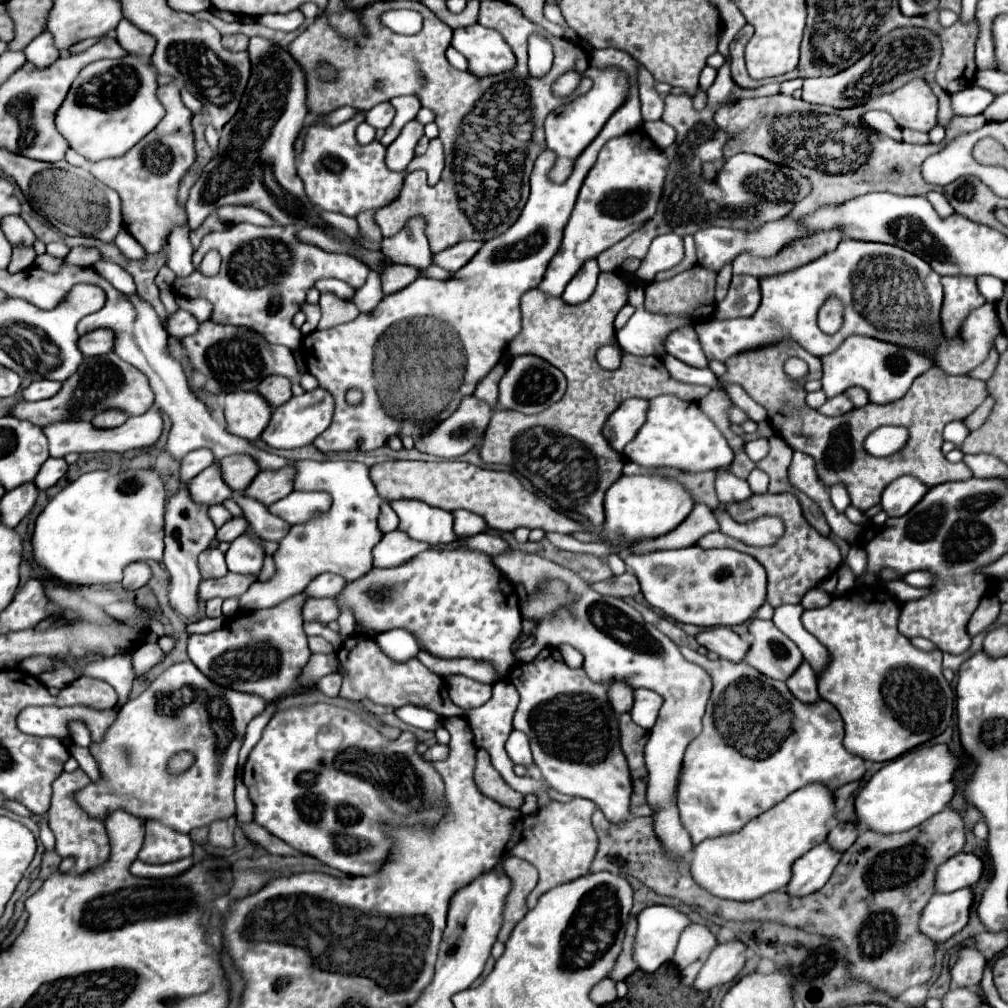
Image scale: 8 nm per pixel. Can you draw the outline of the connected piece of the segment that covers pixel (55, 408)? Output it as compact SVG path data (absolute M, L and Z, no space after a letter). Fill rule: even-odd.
M106 354L96 358L84 358L82 368L78 368L78 372L62 384L62 390L54 398L40 400L40 402L20 402L10 410L10 414L22 420L30 420L38 426L46 426L58 420L90 422L94 414L108 408L118 408L128 412L130 416L138 416L138 414L144 414L152 404L154 404L154 392L148 384L148 378L138 368L118 358L116 354Z

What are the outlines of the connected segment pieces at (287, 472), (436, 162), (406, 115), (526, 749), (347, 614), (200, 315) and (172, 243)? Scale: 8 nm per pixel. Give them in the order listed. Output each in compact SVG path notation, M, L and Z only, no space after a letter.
M286 466L280 470L264 470L246 488L246 496L254 496L262 504L270 506L276 500L282 500L284 496L294 492L294 472L294 466Z
M434 138L428 146L428 152L422 154L422 156L416 156L404 174L412 172L412 170L426 170L428 172L428 184L434 186L438 180L440 180L440 174L442 174L442 168L444 168L444 150L442 150L442 142L438 138Z
M414 96L395 97L390 103L394 104L394 108L396 108L396 118L390 124L390 128L386 130L384 138L380 140L384 146L390 146L396 140L396 136L400 134L400 130L404 128L404 124L410 122L410 120L414 120L414 116L418 114L418 110L422 108Z
M514 730L506 742L506 752L514 760L514 764L524 764L532 766L532 752L530 752L530 742L528 736L520 730Z
M350 608L342 610L342 614L338 618L338 624L340 624L340 636L342 636L342 640L354 634L354 614L352 614Z
M176 294L176 302L182 310L194 314L198 322L208 322L212 318L212 304L206 300L196 300L196 298L186 298L186 296Z
M188 226L176 228L168 240L168 268L172 268L176 272L176 276L190 276L194 272L192 266L192 246L188 240Z

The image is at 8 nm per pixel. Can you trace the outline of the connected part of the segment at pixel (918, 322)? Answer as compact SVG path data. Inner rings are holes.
M846 238L836 250L816 258L810 264L784 274L762 276L760 288L762 302L752 316L734 320L708 320L694 326L708 360L724 362L746 348L768 346L784 338L796 340L814 356L826 356L834 352L850 334L862 334L902 346L932 350L934 356L938 356L938 366L944 372L968 374L988 358L994 338L1002 334L996 304L984 304L966 318L958 340L946 340L938 320L942 306L940 276L922 258L892 244ZM832 294L838 296L846 306L844 326L836 336L826 336L816 326L816 314L824 300Z

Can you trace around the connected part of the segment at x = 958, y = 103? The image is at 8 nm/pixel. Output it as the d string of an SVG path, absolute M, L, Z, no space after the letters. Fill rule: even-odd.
M970 84L968 88L964 88L958 94L952 94L952 108L954 112L960 116L974 116L974 114L982 114L996 98L996 94L992 94L986 88L980 88L976 84Z

